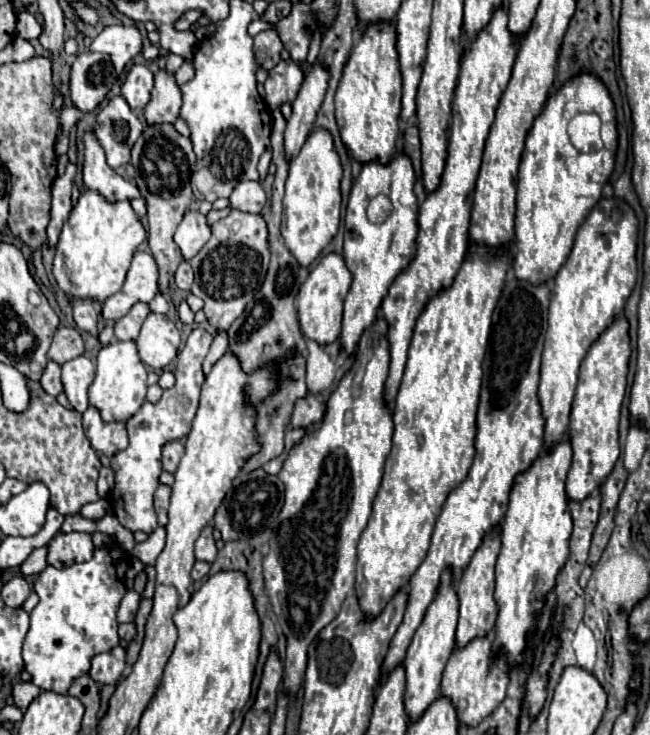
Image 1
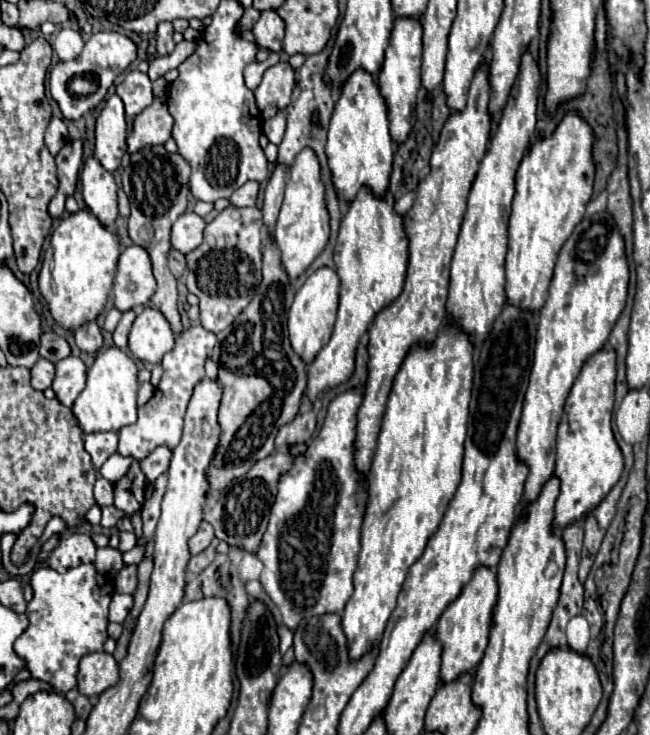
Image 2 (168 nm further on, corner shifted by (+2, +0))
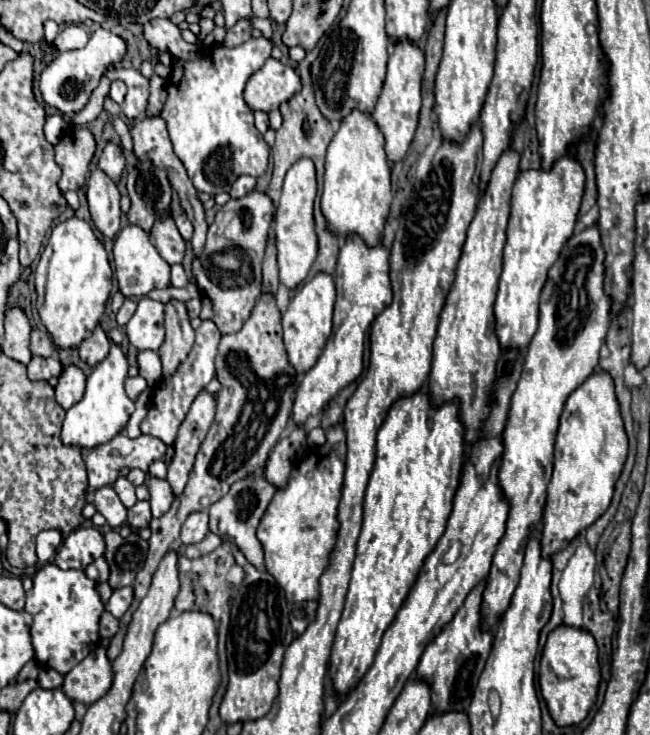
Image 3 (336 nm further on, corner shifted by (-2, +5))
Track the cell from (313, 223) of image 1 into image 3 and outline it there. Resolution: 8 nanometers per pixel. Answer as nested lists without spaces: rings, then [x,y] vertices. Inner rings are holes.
[[[302,158],[292,166],[284,178],[282,186],[282,196],[276,208],[276,218],[274,218],[274,236],[276,236],[276,248],[278,248],[278,276],[280,284],[286,288],[294,290],[298,284],[304,282],[308,276],[316,252],[318,252],[318,240],[314,232],[314,216],[312,216],[312,206],[316,198],[316,174],[312,162],[308,158]]]

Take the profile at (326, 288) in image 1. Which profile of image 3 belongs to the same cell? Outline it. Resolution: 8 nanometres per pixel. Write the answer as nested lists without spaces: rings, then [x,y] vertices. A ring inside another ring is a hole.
[[[316,274],[296,292],[296,296],[288,304],[288,310],[282,314],[282,338],[288,352],[288,362],[300,374],[308,372],[316,364],[318,356],[324,350],[326,340],[330,338],[334,300],[336,300],[334,278],[330,274]]]

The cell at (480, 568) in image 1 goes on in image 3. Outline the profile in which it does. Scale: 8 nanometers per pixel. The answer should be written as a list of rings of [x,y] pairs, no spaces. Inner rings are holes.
[[[478,584],[470,594],[468,598],[464,600],[462,608],[456,612],[456,616],[452,618],[450,624],[444,626],[444,630],[436,636],[434,642],[430,642],[430,646],[424,650],[420,662],[418,662],[418,668],[416,668],[416,678],[418,680],[424,680],[430,688],[430,698],[432,698],[432,712],[434,714],[446,714],[446,712],[466,712],[470,702],[472,702],[472,694],[476,690],[476,684],[478,684],[478,678],[484,670],[484,664],[486,664],[486,658],[490,654],[490,648],[492,648],[492,634],[480,634],[480,630],[476,630],[476,626],[480,626],[480,586],[484,584]]]

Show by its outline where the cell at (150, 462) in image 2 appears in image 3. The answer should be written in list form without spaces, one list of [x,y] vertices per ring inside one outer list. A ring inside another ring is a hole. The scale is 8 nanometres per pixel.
[[[118,434],[116,438],[112,438],[112,442],[108,442],[108,446],[98,446],[96,450],[84,452],[82,458],[84,458],[86,470],[88,470],[88,492],[114,484],[118,480],[122,468],[138,468],[146,472],[150,462],[164,460],[164,454],[166,454],[166,444],[160,438],[146,436],[146,434],[138,436],[138,438],[128,438],[124,434]]]

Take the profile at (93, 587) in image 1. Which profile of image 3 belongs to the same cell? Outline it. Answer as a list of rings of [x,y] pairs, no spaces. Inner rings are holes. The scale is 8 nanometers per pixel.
[[[56,564],[42,566],[34,576],[34,588],[26,592],[26,608],[32,614],[34,656],[42,666],[66,674],[98,646],[98,622],[104,604],[98,596],[96,582],[82,570],[60,570]]]

